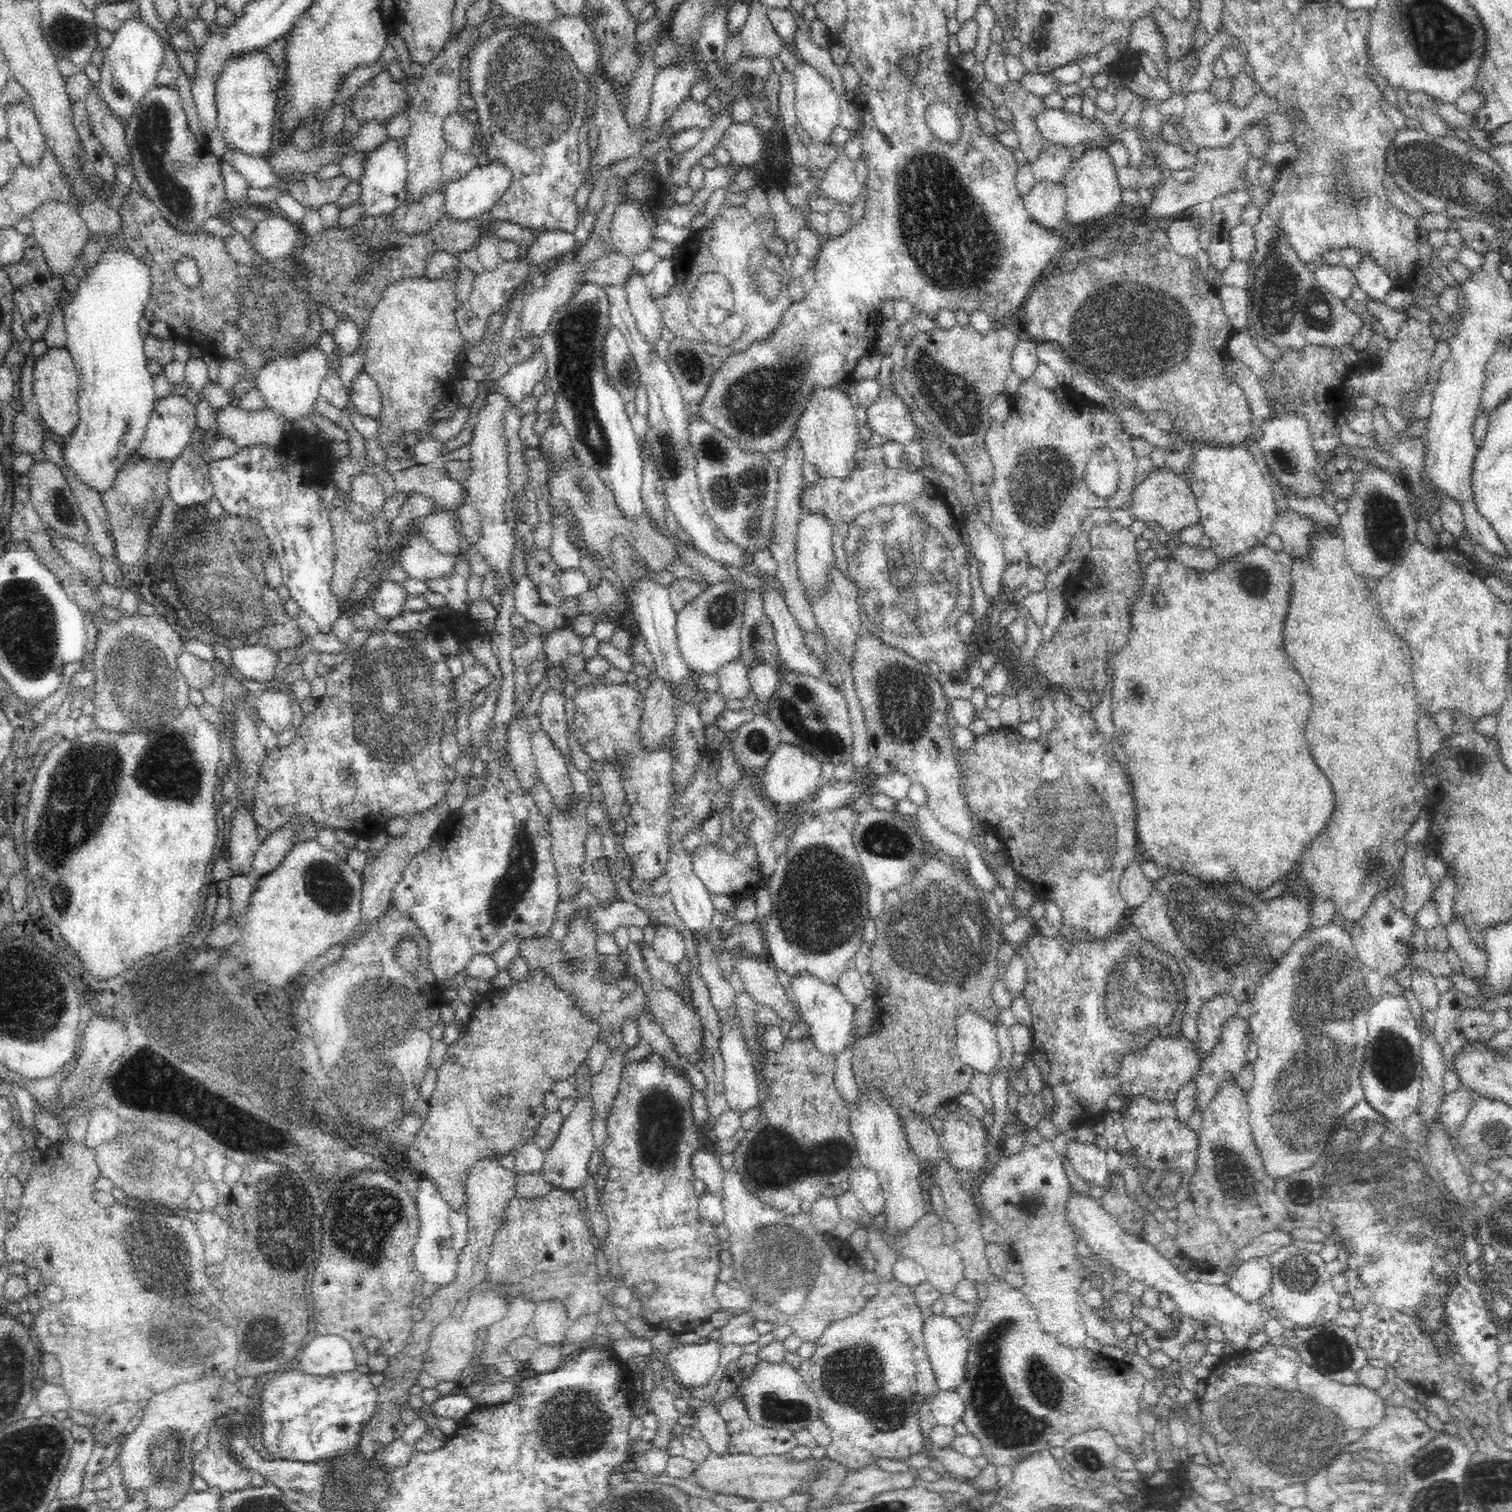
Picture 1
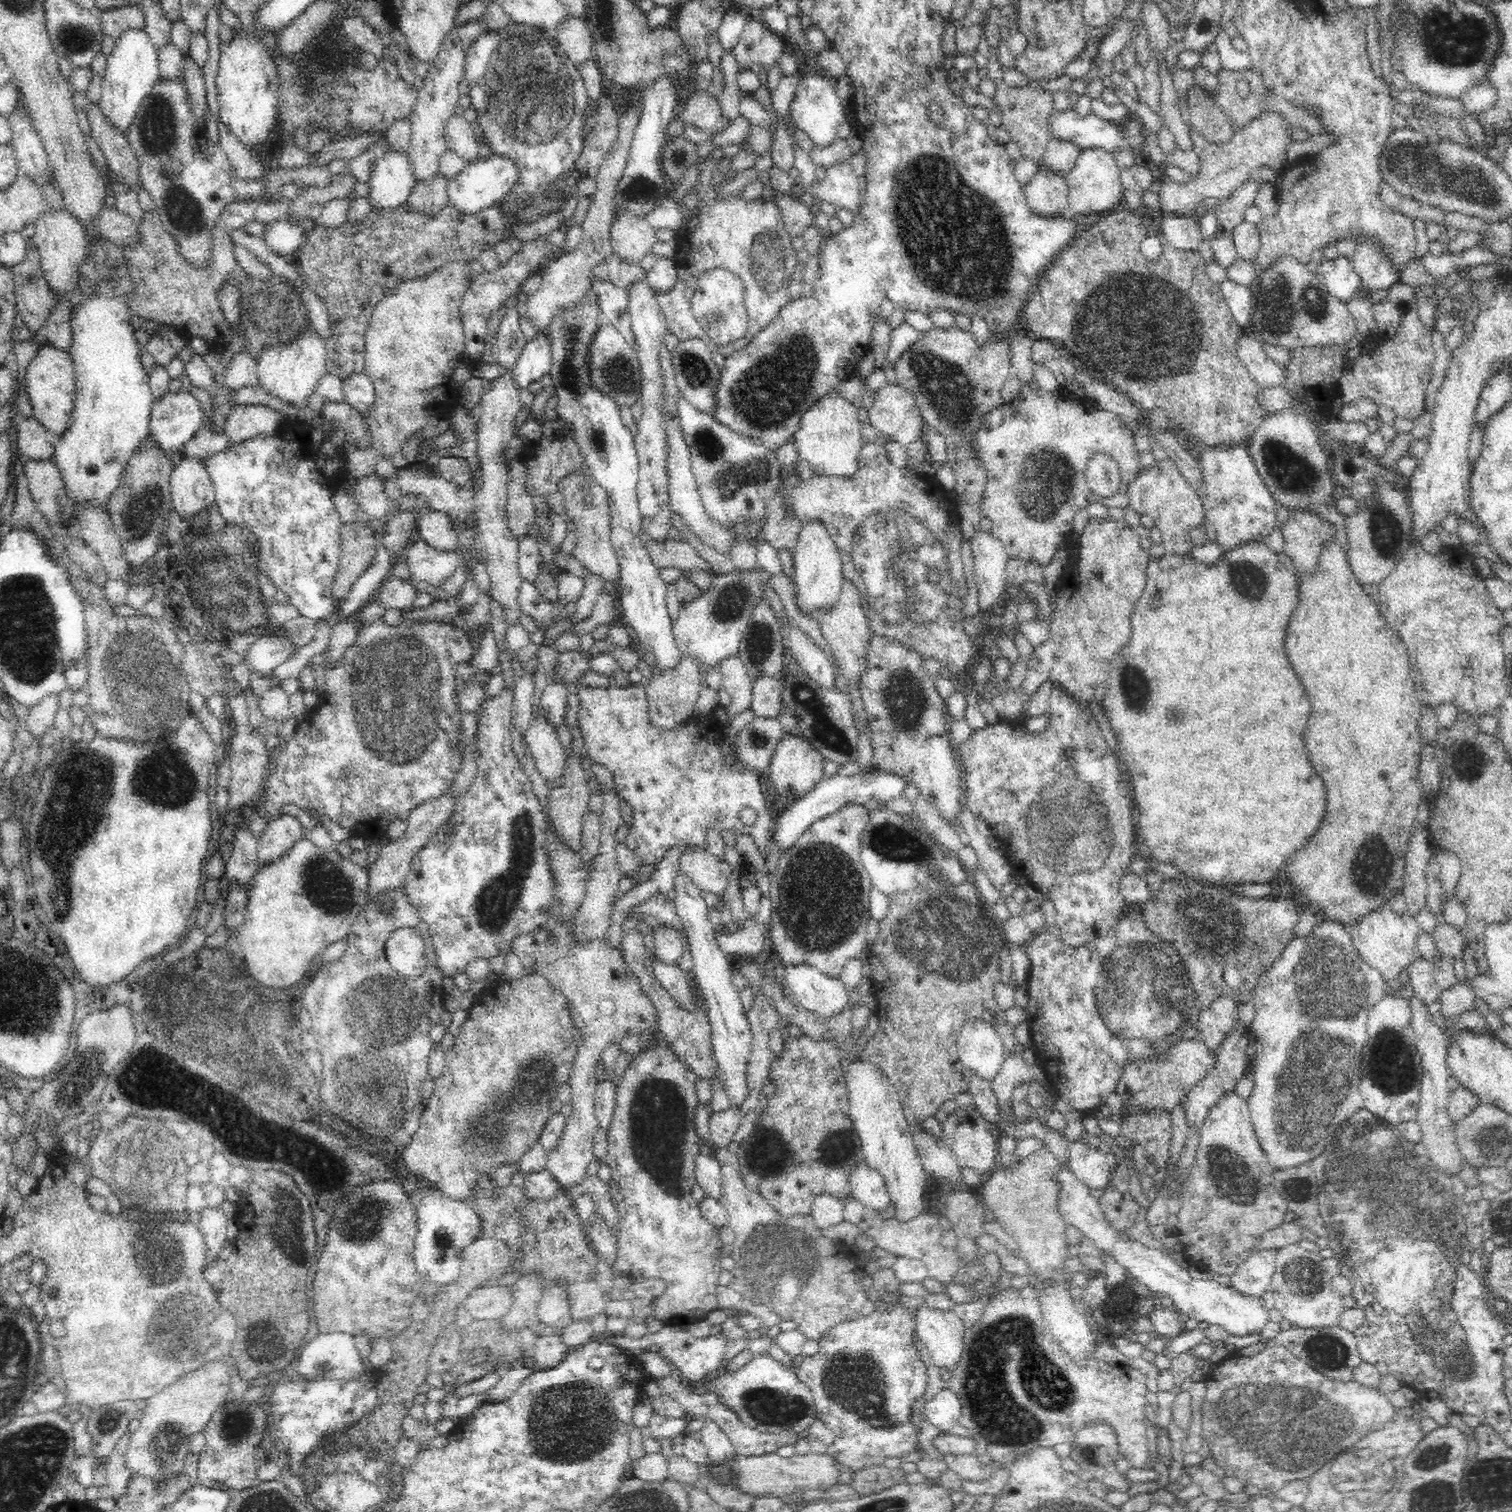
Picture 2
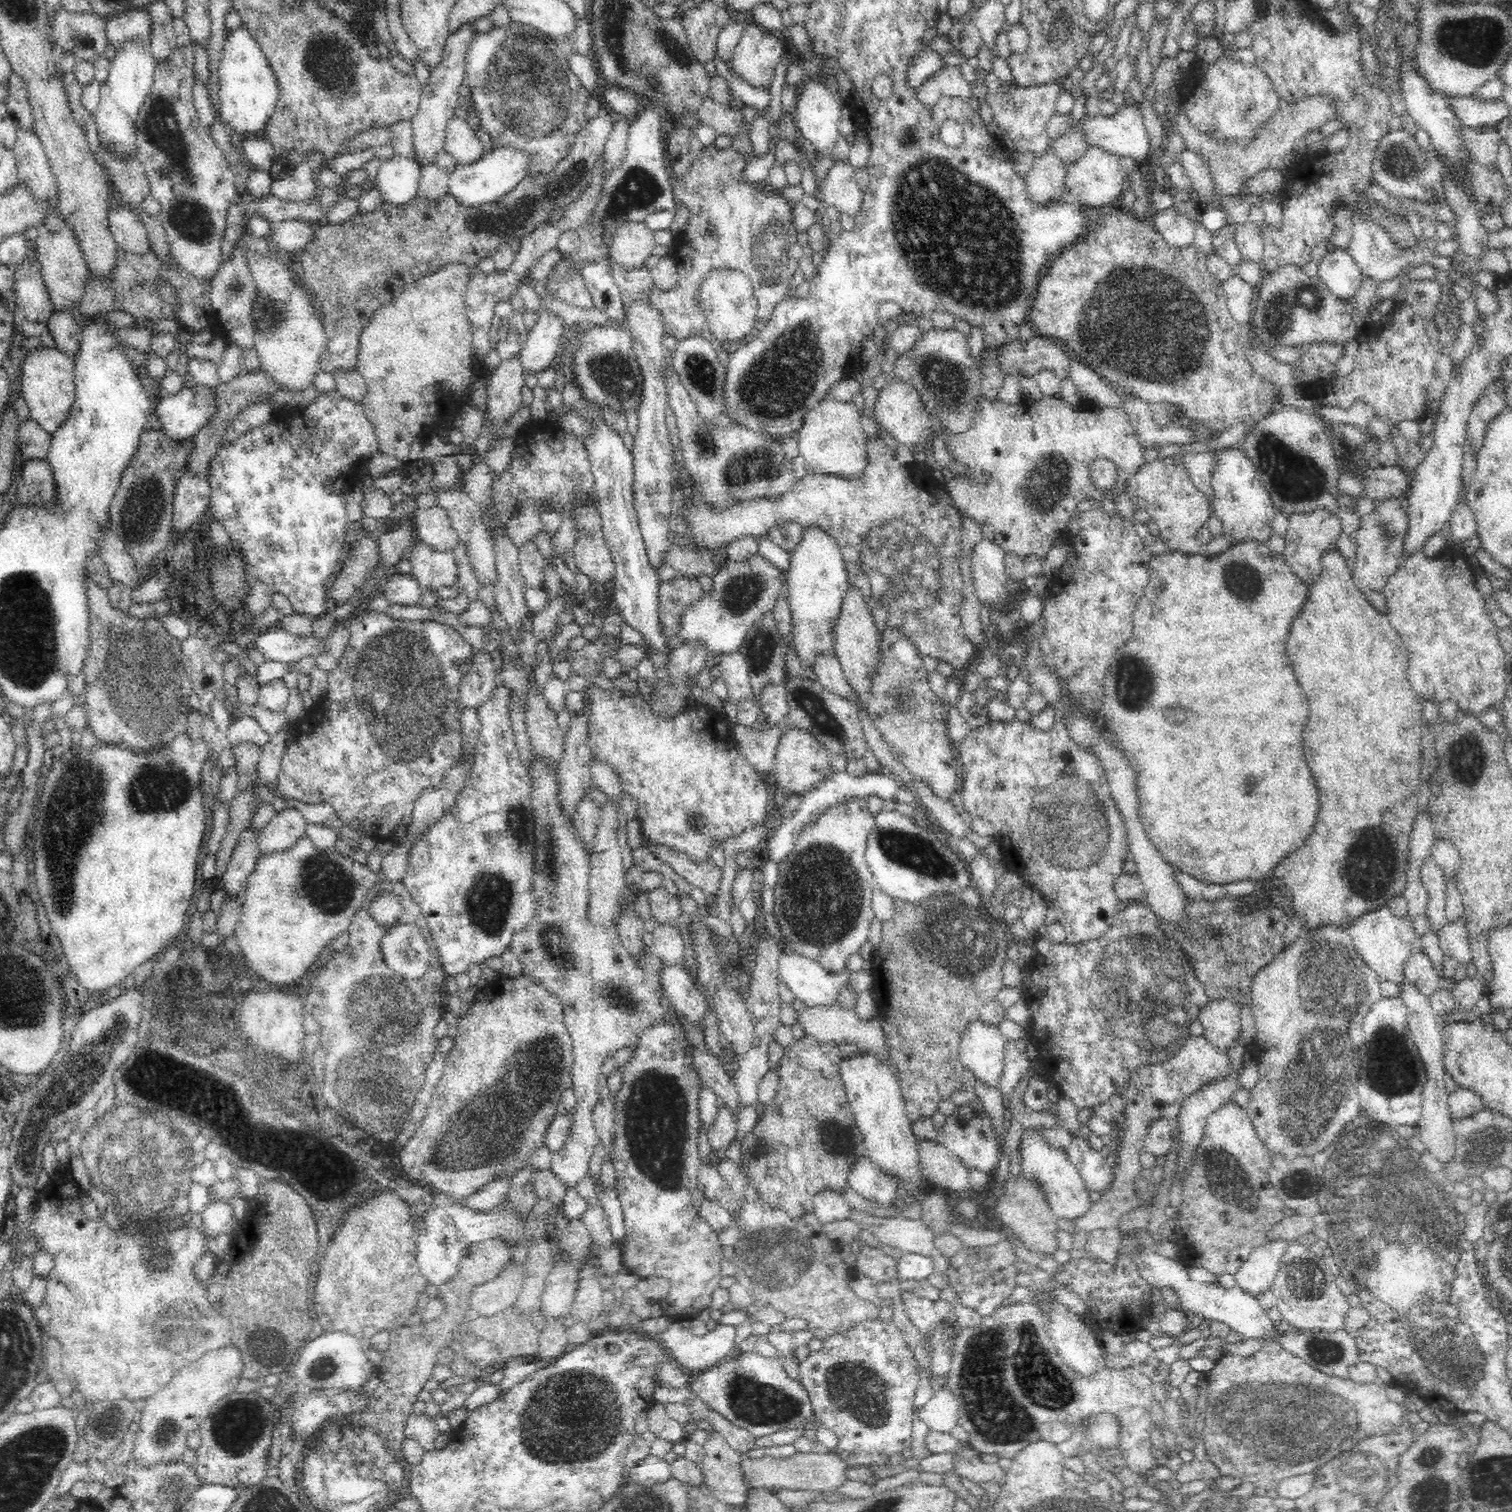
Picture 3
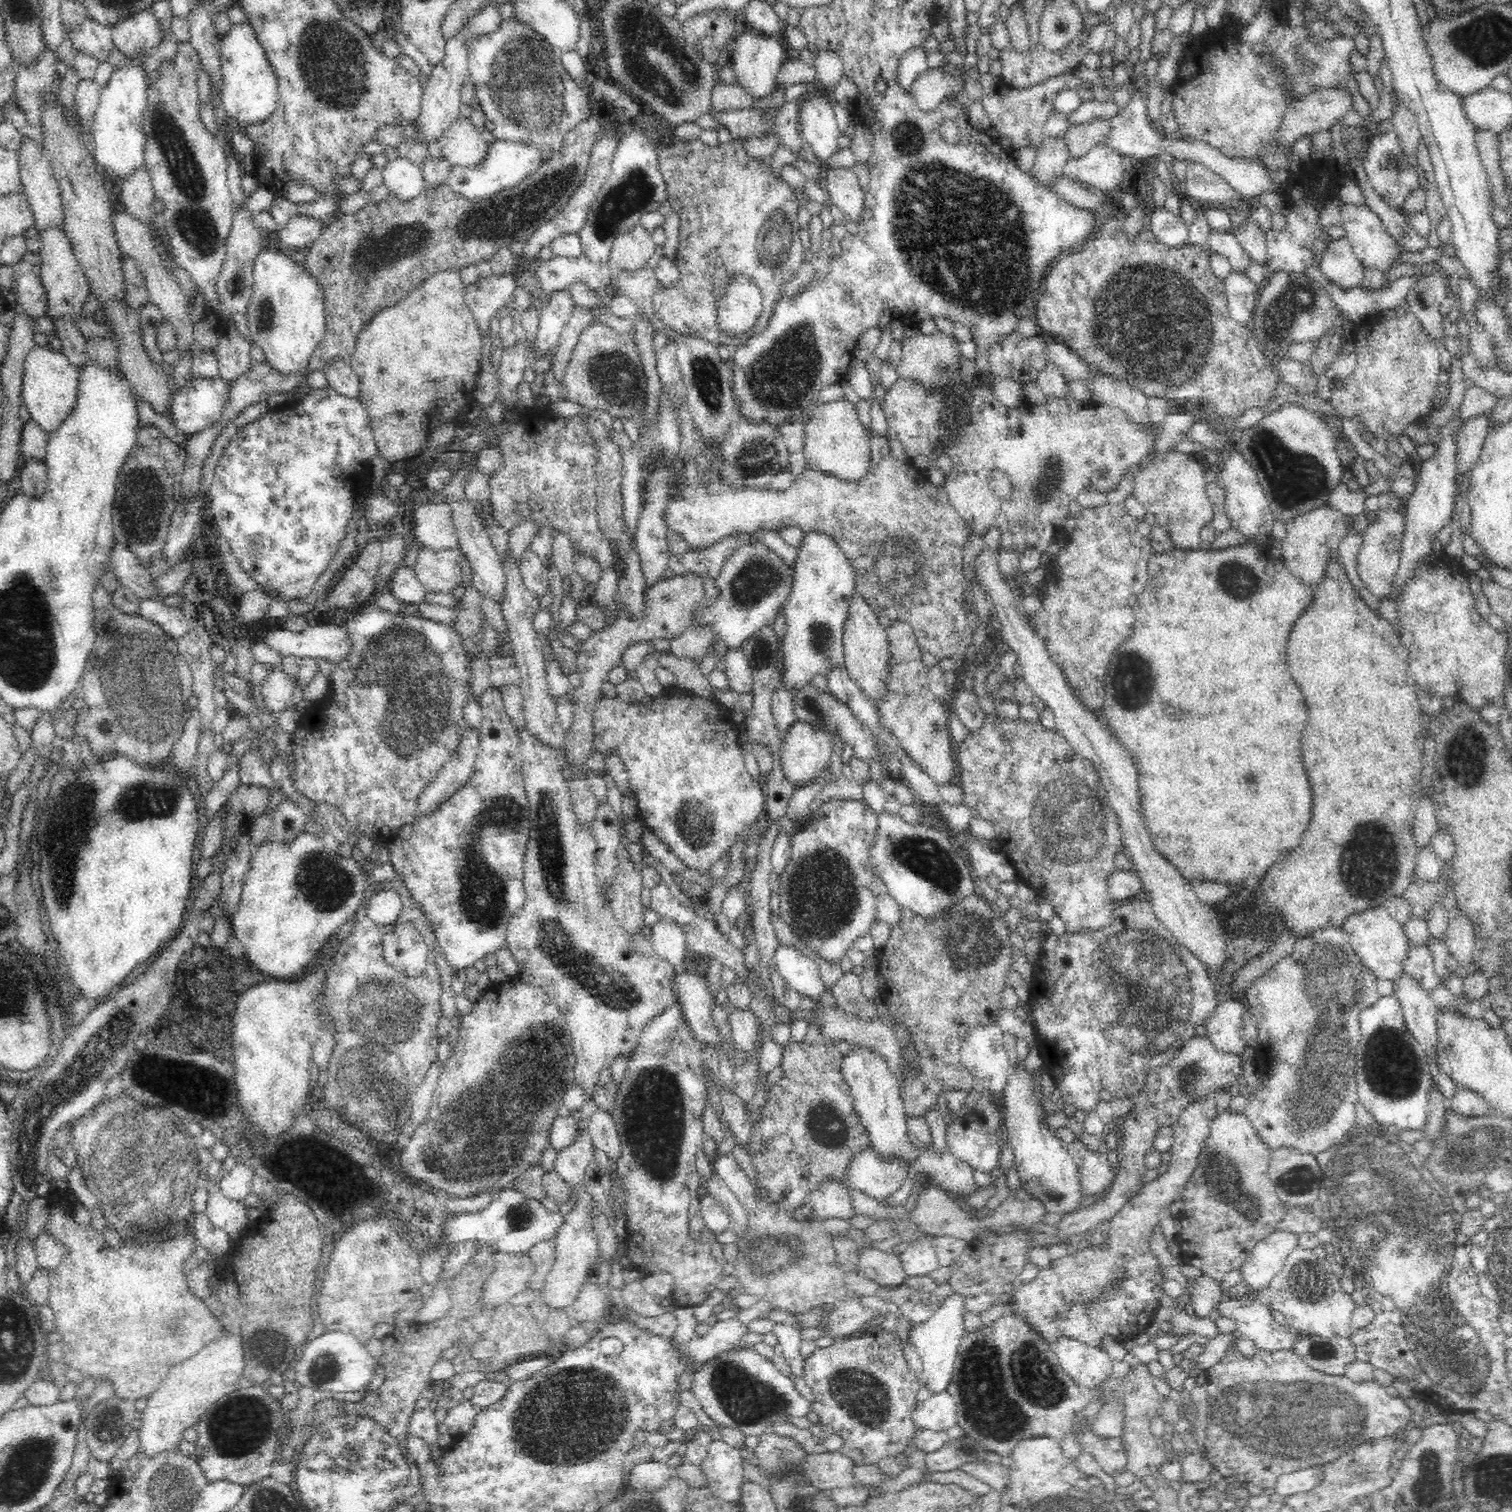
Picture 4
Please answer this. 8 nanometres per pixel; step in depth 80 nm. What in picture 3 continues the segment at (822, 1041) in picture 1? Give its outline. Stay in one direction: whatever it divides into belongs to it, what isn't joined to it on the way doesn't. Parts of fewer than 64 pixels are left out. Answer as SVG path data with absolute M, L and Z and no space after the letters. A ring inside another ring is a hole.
M781 953L778 966L779 980L784 981L794 997L804 1002L804 1006L807 1006L807 1008L836 1007L839 1005L844 988L849 986L850 976L846 972L844 974L826 972L817 962L799 957L797 954Z

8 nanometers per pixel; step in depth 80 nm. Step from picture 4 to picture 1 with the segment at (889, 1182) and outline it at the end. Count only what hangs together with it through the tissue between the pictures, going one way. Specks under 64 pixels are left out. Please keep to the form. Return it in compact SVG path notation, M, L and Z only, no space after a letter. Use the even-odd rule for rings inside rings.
M862 1166L851 1172L849 1180L850 1193L859 1199L860 1205L867 1214L875 1217L883 1211L885 1198L881 1180L872 1170Z

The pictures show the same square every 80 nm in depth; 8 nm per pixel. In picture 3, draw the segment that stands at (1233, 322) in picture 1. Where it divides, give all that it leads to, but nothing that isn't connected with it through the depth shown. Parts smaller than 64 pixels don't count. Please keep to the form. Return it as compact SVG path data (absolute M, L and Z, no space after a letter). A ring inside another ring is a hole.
M1232 275L1222 282L1222 288L1234 320L1243 325L1250 324L1256 299L1256 287Z

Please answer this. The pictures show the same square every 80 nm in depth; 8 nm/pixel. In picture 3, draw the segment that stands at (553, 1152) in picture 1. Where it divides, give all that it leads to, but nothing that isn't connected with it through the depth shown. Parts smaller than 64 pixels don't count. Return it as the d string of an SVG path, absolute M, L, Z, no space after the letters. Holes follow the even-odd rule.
M533 757L528 772L532 781L532 811L536 817L534 852L539 878L535 879L535 886L542 905L536 921L513 937L509 950L517 956L524 975L544 983L549 992L560 994L565 1023L573 1040L571 1087L577 1102L569 1113L572 1119L568 1136L562 1148L552 1153L549 1166L568 1188L575 1187L588 1174L590 1158L598 1144L592 1114L599 1099L600 1068L604 1060L619 1048L638 1042L645 1030L663 1020L670 1000L664 995L658 976L664 966L651 947L645 946L646 958L635 962L622 946L615 922L608 927L592 927L586 919L590 900L590 855L561 813L555 797L556 770L547 770L541 760Z

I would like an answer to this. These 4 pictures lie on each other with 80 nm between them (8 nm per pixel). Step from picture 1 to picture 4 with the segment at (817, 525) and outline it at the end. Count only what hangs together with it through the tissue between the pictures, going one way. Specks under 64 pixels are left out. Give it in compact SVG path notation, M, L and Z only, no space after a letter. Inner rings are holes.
M810 531L805 533L799 544L798 556L791 565L791 589L782 606L785 616L784 636L781 638L782 653L786 658L782 683L786 687L801 687L810 683L814 676L824 674L829 668L844 667L843 657L843 622L848 607L851 605L855 590L855 578L850 563L843 550L828 533Z

